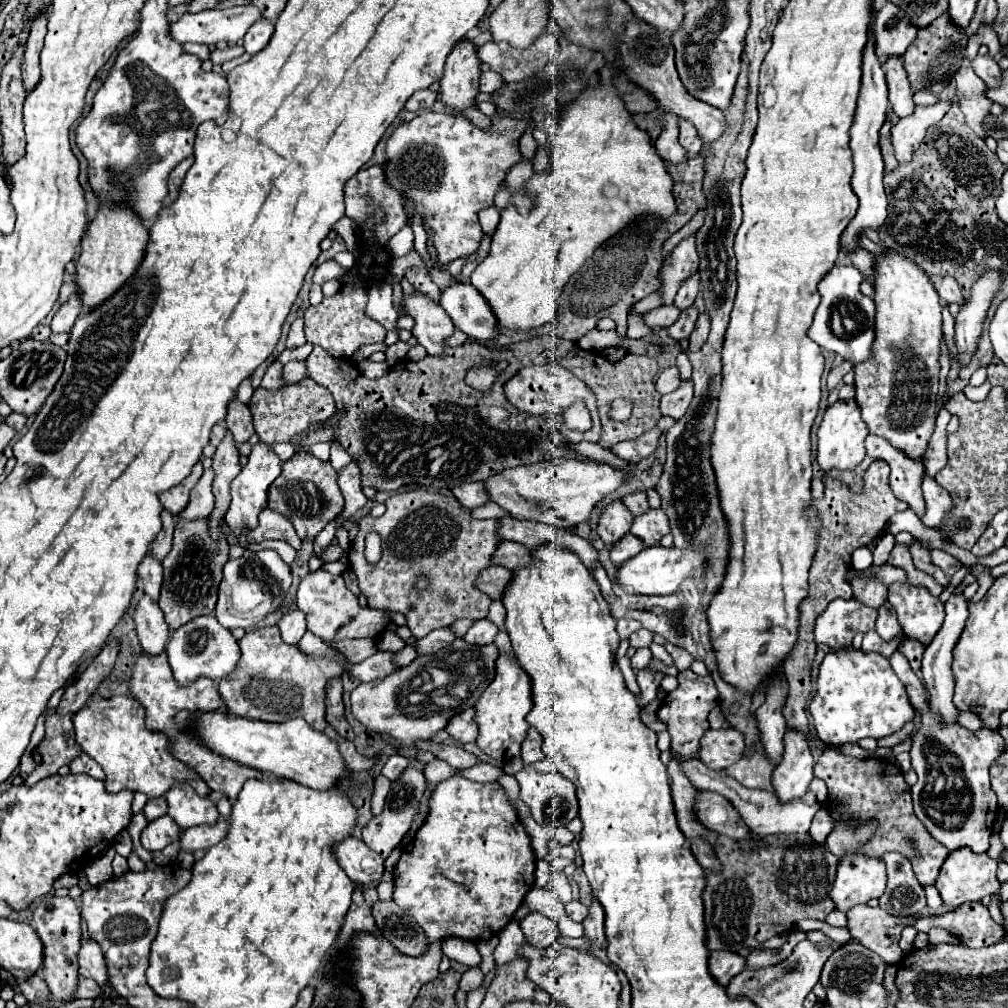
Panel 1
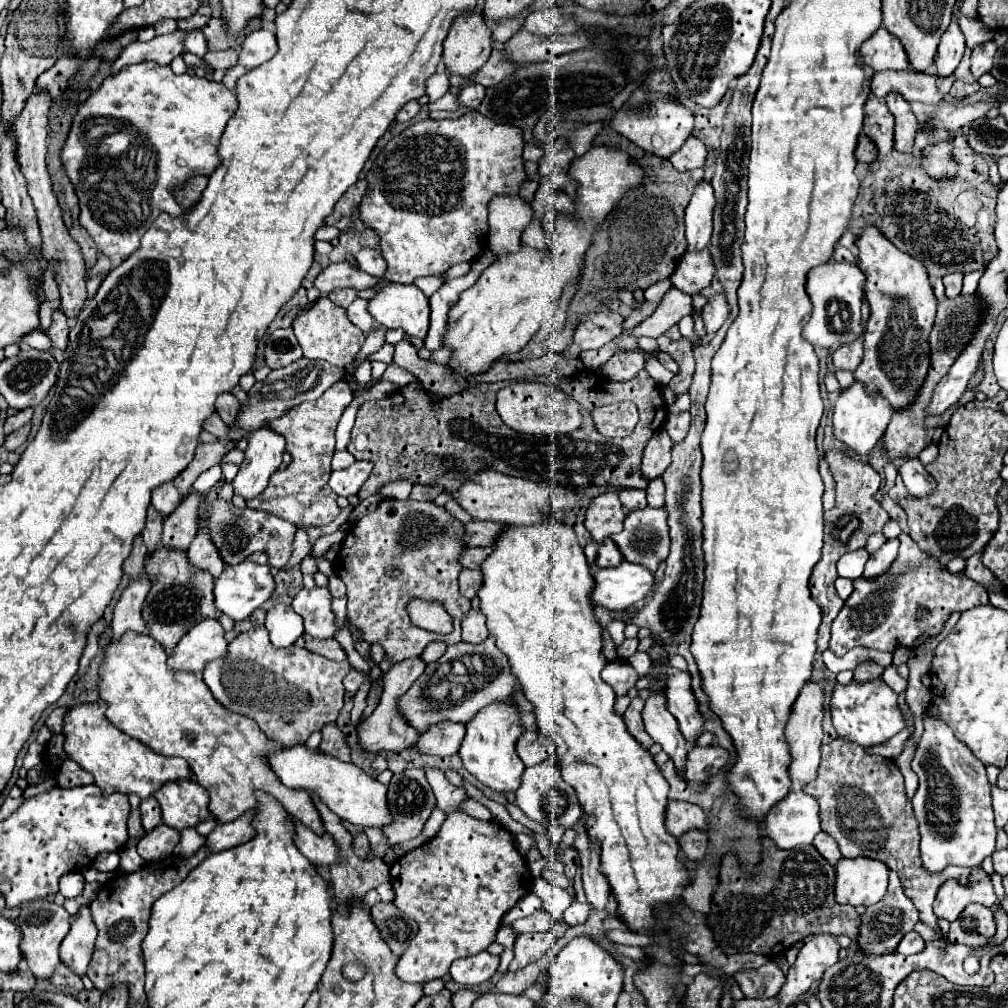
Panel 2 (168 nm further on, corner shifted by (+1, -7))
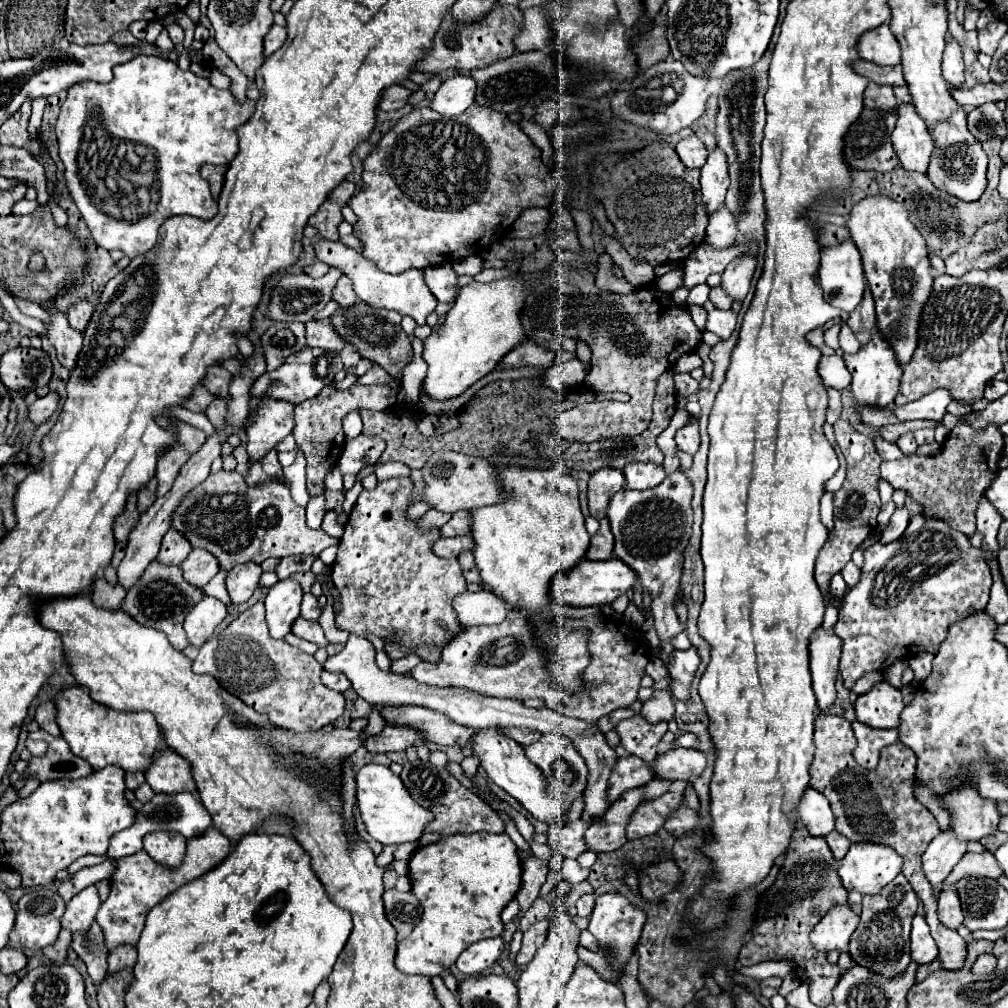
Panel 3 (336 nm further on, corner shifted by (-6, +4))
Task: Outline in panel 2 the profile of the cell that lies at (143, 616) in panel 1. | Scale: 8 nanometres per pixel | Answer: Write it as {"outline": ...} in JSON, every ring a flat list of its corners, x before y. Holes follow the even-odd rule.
{"outline":[[135,579,123,591,115,611,113,611,113,639,121,639,127,631,149,633,145,619,141,615,141,607,145,603,145,595,149,593,147,579]]}

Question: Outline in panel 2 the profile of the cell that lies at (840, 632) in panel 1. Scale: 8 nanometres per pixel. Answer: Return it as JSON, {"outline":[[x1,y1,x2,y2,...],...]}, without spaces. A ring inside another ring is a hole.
{"outline":[[905,533,899,535,899,541,899,557,891,563,889,571,875,579,855,579,857,589,845,601,843,609,831,625,829,649,835,655,845,655,851,647,855,647,855,643,889,653,893,653,897,647,911,647,923,633,941,633,953,611,961,613,989,603,987,591,979,583,965,577,965,573,949,573,937,563,937,559,921,551,917,543],[917,607,929,609,929,615,921,621,915,619]]}

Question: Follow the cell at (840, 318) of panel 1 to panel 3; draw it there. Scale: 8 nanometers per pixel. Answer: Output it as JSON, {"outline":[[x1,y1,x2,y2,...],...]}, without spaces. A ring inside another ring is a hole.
{"outline":[[844,240,822,248,820,254,820,286,824,290,824,298,842,312,852,312,860,304,866,288,856,244,852,240]]}

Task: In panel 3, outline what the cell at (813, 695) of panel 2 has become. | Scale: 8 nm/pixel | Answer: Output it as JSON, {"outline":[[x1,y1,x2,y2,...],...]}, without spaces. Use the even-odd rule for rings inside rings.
{"outline":[[820,626,820,630,816,630,810,640,812,688,820,712,826,712,836,700,834,682,838,676,838,662,840,662,840,638,836,636,834,628,826,630,824,626]]}

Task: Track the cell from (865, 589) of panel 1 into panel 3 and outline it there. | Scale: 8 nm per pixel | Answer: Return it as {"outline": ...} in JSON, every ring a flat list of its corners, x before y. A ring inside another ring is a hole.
{"outline":[[906,506,896,508,896,512,894,512,892,518,890,518,890,524,888,524,888,526,884,528,884,532,882,532,880,542,882,542,882,544,888,544,888,542,898,540,898,538,904,534,908,522,910,522,910,512,908,512,908,508,906,508]]}

